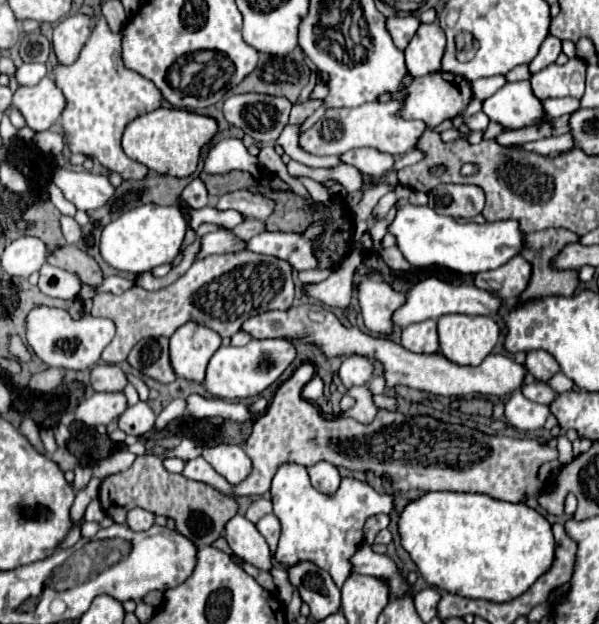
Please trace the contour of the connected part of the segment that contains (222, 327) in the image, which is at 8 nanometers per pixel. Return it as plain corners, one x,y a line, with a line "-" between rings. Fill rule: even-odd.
240,251
236,255
208,255
198,259
180,279
158,291
146,291
134,285
122,295
94,295
92,315
106,317
116,325
116,335
102,351
102,361
122,363
130,349
144,337
172,337
172,333
188,321
202,323
220,337
232,337
252,315
274,309
284,311
292,305
292,299
294,283
288,263
276,257

